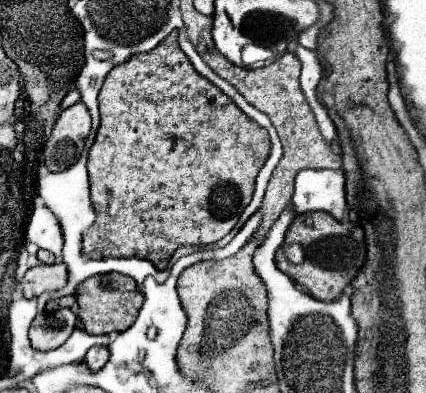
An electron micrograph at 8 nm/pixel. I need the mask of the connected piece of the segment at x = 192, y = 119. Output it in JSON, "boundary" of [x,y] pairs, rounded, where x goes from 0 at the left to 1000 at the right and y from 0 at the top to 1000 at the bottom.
{"boundary":[[[404,79],[357,130],[315,140],[310,150],[300,150],[282,170],[268,170],[268,181],[254,186],[244,221],[235,226],[230,262],[235,262],[239,308],[235,308],[235,323],[225,338],[225,359],[221,359],[211,394],[207,394],[211,491],[216,491],[216,517],[225,527],[230,557],[216,567],[211,583],[197,588],[197,639],[202,644],[230,639],[239,654],[329,654],[329,659],[357,664],[366,674],[366,684],[380,690],[380,684],[390,684],[404,644],[423,623],[493,623],[493,618],[516,613],[526,598],[535,598],[549,583],[568,537],[577,532],[577,522],[592,506],[596,455],[601,455],[606,435],[615,430],[615,420],[624,415],[629,389],[634,389],[634,354],[629,354],[624,328],[606,323],[592,303],[582,303],[582,293],[573,293],[545,262],[540,247],[531,247],[507,216],[498,216],[488,201],[479,201],[469,186],[460,186],[460,176],[451,170],[441,145],[418,120],[418,84],[413,79]]]}

